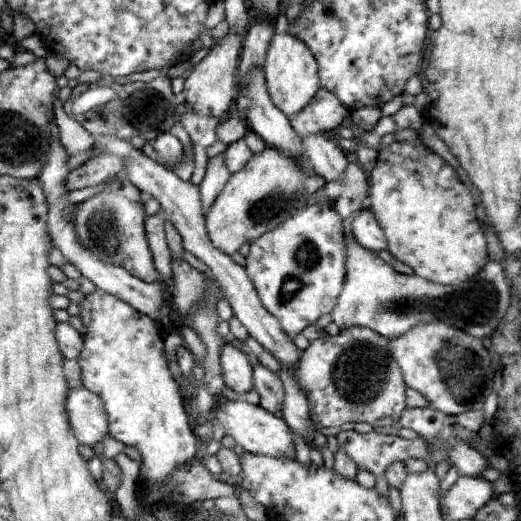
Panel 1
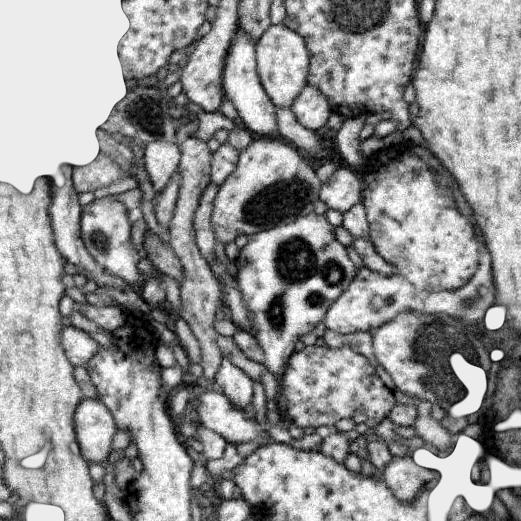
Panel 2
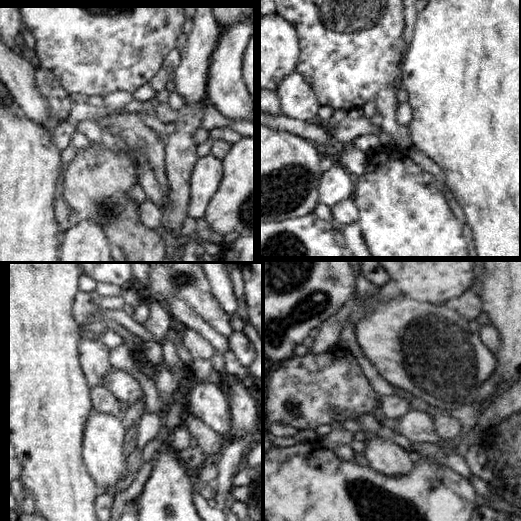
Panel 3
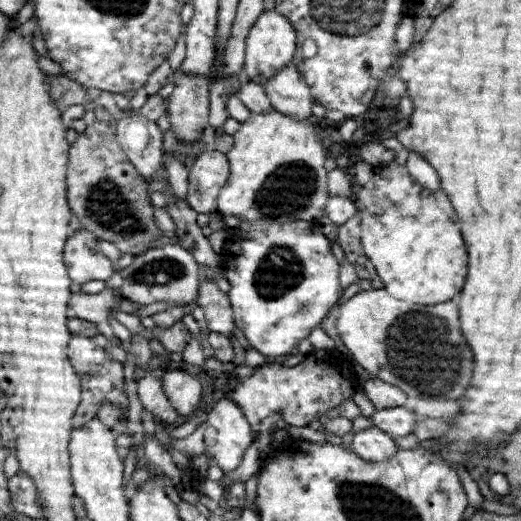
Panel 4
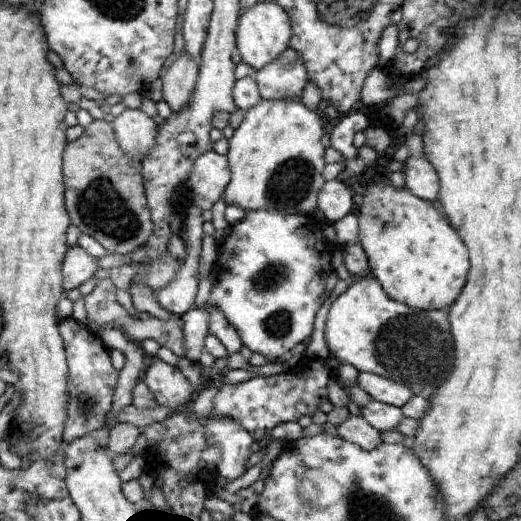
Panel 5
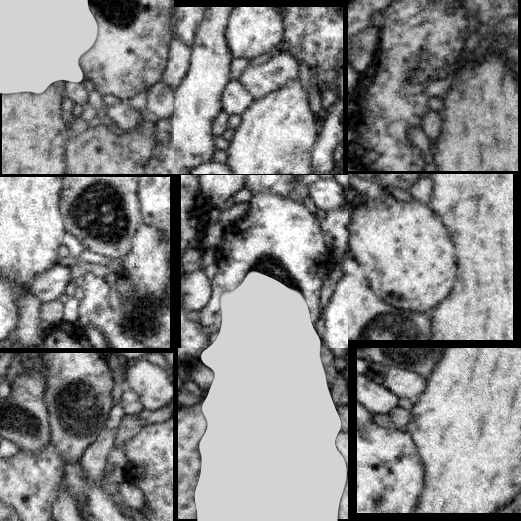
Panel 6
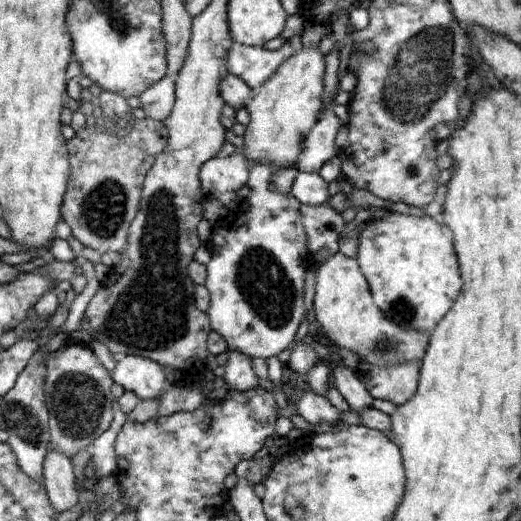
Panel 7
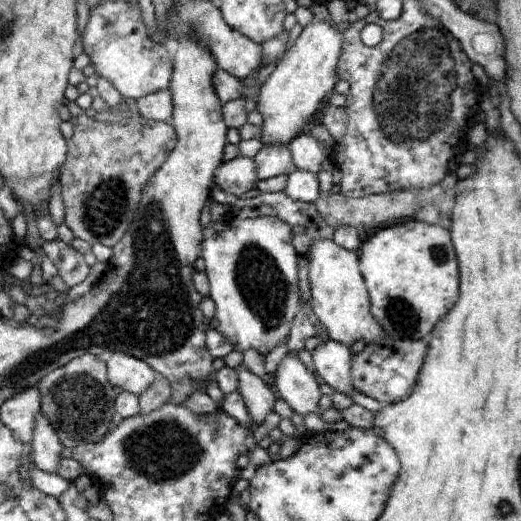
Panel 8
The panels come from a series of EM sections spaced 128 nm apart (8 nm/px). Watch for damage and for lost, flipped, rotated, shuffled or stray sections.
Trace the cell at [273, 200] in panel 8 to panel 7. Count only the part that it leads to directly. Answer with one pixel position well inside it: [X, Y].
[324, 226]

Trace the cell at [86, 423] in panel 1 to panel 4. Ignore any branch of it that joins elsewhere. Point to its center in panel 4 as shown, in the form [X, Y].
[97, 471]

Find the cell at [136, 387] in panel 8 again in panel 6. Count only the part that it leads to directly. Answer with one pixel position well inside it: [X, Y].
[156, 389]

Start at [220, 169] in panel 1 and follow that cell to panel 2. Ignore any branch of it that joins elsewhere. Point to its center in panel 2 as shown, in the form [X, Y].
[203, 224]

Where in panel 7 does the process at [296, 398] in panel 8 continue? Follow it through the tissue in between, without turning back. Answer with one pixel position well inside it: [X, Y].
[311, 407]

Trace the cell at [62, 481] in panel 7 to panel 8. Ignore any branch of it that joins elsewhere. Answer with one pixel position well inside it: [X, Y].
[47, 448]

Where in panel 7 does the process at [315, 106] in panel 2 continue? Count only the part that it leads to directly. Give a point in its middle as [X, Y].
[256, 66]

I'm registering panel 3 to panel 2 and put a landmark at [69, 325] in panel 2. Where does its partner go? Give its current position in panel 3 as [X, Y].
[79, 328]

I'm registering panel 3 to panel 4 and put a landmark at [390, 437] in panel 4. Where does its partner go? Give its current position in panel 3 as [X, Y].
[394, 438]

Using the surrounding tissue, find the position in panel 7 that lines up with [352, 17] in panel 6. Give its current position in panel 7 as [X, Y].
[355, 20]

